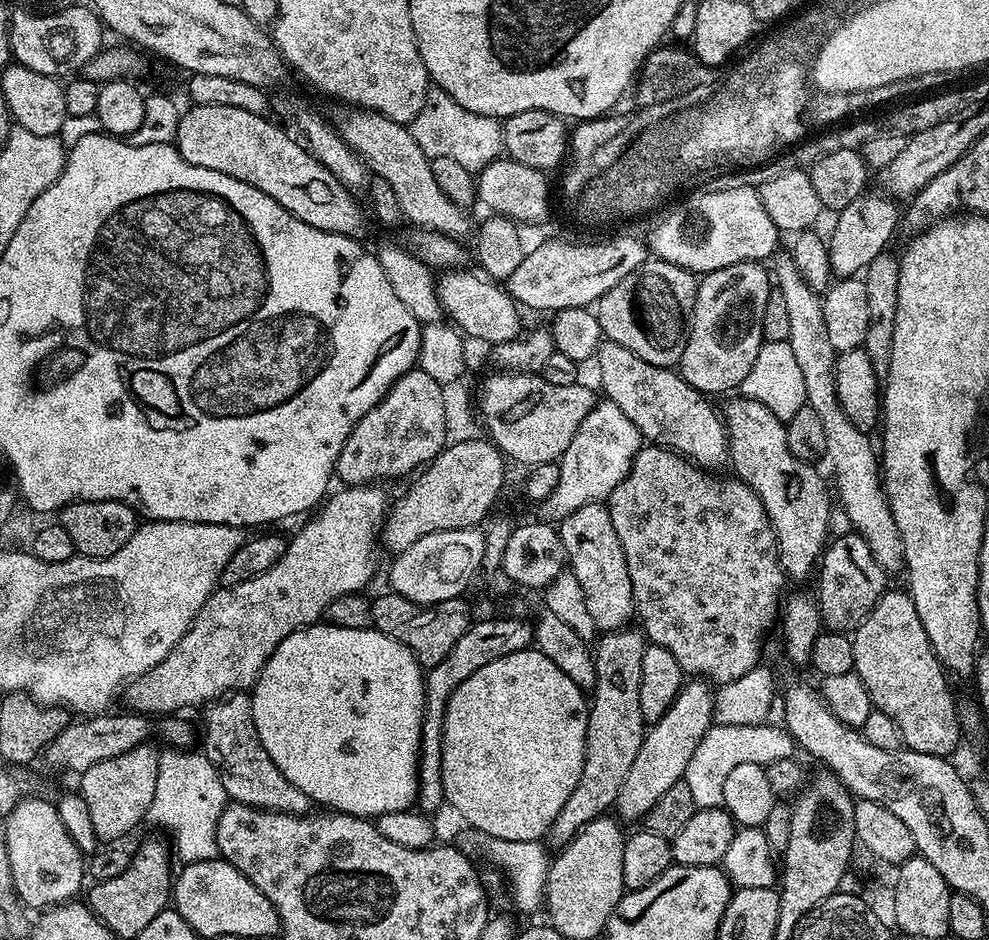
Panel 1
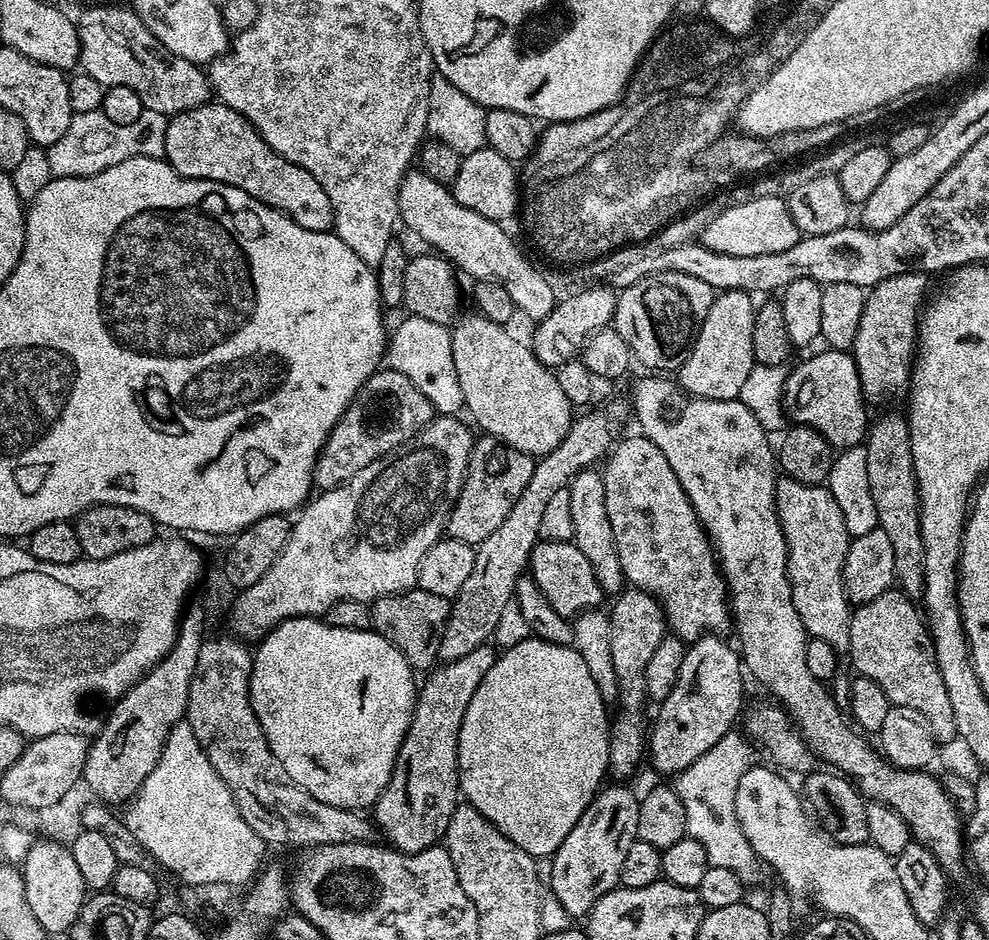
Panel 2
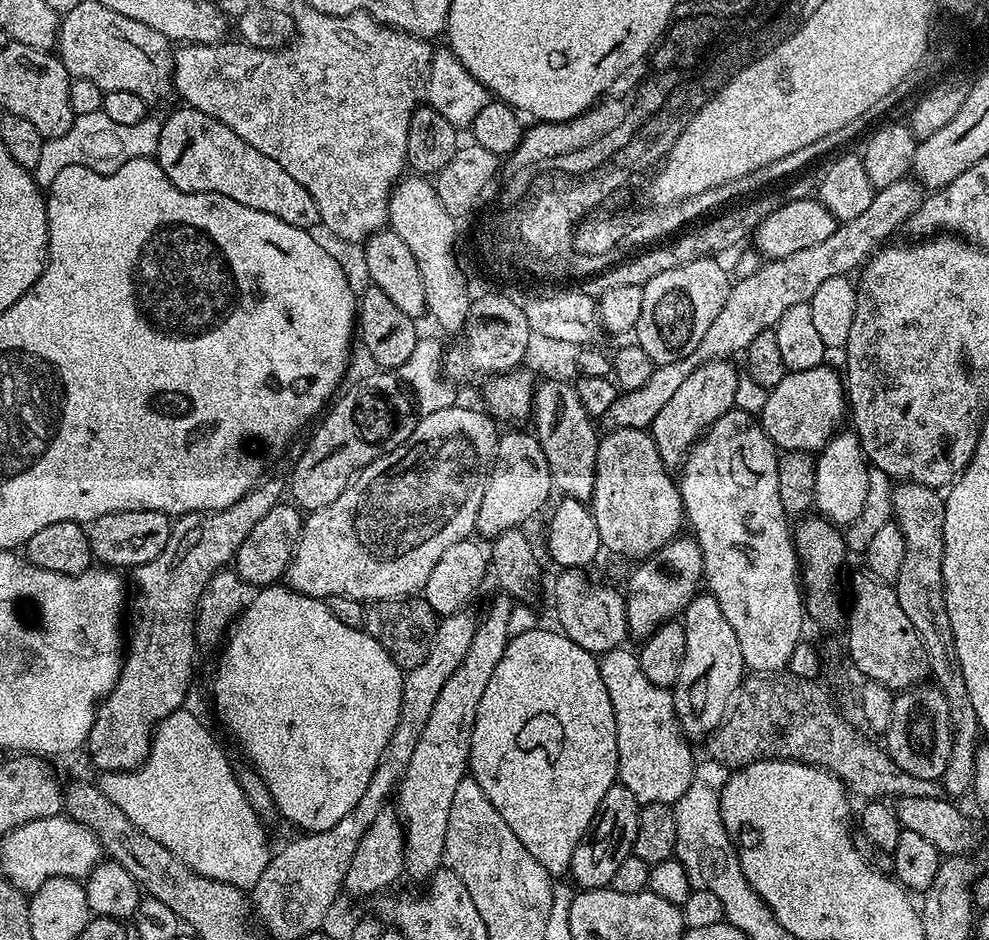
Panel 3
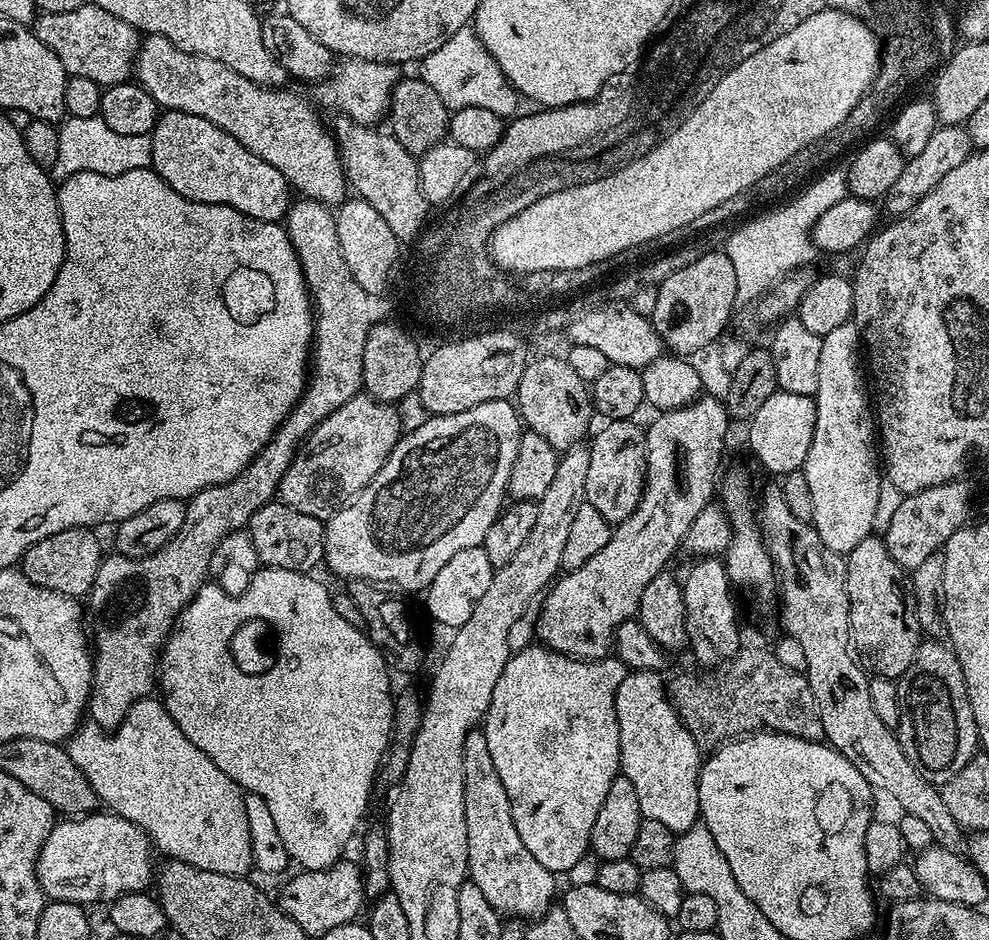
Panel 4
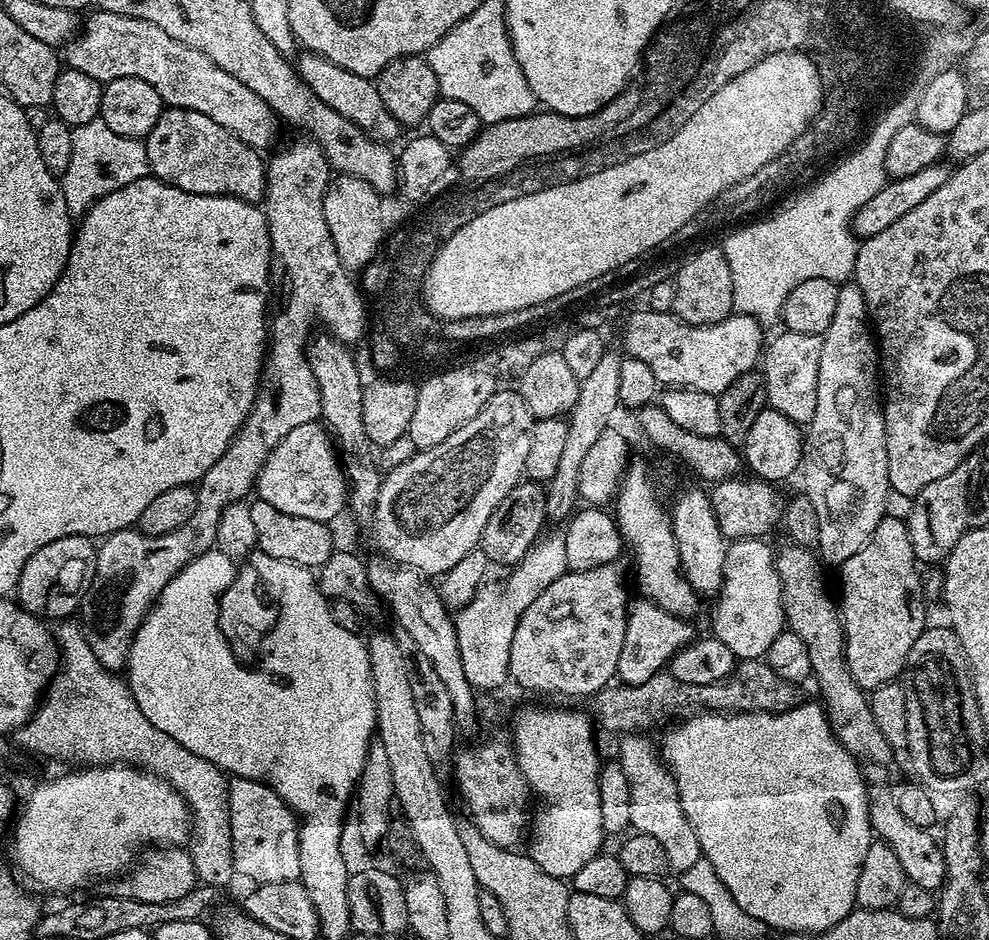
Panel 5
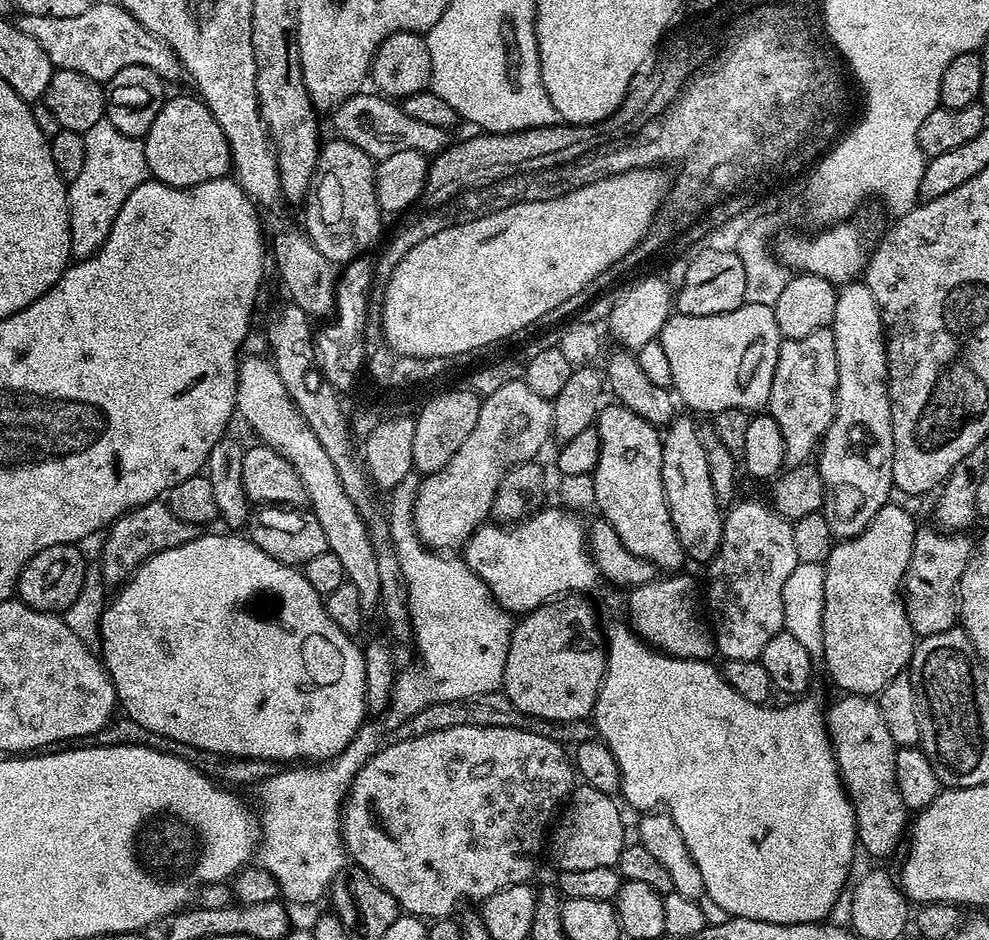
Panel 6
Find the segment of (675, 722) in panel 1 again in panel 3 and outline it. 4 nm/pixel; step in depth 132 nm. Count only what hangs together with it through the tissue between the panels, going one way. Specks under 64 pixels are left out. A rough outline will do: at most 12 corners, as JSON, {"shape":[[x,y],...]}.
{"shape":[[711,594],[684,607],[686,658],[671,689],[680,729],[703,741],[746,675]]}

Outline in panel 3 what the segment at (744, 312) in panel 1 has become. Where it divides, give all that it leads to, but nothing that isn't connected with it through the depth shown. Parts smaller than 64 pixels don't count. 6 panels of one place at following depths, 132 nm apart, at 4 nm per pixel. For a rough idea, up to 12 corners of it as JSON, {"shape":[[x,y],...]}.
{"shape":[[700,364],[658,410],[650,431],[664,464],[733,411],[741,373]]}

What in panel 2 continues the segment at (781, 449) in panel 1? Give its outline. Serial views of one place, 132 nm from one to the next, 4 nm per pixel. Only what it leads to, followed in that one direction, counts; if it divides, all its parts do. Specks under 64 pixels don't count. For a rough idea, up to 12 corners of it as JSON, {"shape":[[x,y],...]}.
{"shape":[[781,475],[791,601],[811,639],[845,651],[850,537],[834,494]]}

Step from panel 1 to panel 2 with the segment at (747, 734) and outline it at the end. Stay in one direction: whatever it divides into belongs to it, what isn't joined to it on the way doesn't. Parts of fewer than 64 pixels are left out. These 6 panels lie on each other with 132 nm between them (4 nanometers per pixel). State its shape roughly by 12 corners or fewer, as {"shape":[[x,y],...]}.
{"shape":[[733,730],[674,780],[711,867],[759,878],[734,798],[757,763]]}

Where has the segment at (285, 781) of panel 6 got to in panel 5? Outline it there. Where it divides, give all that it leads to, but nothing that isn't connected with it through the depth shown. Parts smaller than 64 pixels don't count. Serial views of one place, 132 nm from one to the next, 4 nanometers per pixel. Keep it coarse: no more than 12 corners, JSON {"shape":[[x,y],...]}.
{"shape":[[228,783],[232,857],[254,884],[299,879],[299,821],[272,787]]}

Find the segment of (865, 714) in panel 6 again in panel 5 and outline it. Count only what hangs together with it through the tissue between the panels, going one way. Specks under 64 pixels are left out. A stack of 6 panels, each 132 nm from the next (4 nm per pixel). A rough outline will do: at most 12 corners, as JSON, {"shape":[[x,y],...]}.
{"shape":[[868,784],[868,813],[879,843],[905,877],[944,887],[944,849],[929,829],[898,810],[895,791]]}

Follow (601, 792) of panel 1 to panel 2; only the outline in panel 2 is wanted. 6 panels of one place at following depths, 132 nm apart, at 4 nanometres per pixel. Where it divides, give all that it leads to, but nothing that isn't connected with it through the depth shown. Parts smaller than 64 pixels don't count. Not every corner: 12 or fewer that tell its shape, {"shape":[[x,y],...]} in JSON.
{"shape":[[628,586],[607,609],[620,709],[611,775],[646,756],[644,675],[666,635],[664,609]]}

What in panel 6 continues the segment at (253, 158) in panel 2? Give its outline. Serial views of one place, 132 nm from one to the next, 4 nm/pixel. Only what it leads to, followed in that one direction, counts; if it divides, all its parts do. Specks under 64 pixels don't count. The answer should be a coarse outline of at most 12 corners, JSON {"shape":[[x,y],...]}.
{"shape":[[165,99],[142,137],[149,173],[193,188],[232,172],[203,100]]}

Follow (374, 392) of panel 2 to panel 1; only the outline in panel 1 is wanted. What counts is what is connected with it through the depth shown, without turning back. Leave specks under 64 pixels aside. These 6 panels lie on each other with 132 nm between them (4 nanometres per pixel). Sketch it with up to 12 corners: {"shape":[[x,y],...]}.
{"shape":[[419,366],[354,426],[344,486],[415,473],[447,445],[443,385]]}

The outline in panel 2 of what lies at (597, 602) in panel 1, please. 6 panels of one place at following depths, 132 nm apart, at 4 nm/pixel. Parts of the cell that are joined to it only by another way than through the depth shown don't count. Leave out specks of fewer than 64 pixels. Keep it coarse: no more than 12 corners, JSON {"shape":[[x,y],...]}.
{"shape":[[595,467],[567,484],[572,543],[605,594],[625,587],[604,477]]}

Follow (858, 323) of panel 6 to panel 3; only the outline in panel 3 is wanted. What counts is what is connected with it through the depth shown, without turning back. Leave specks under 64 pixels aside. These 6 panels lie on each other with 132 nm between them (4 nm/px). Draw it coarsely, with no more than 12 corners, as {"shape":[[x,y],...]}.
{"shape":[[855,433],[816,458],[815,507],[838,526],[865,505],[870,466]]}

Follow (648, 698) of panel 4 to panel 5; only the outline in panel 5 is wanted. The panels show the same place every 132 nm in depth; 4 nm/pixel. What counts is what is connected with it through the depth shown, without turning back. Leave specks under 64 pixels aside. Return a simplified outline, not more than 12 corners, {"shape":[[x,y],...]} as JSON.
{"shape":[[640,734],[620,744],[630,822],[673,873],[702,859],[678,786]]}

